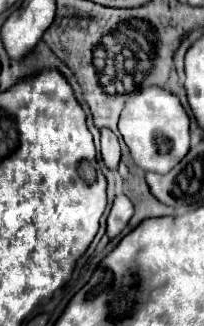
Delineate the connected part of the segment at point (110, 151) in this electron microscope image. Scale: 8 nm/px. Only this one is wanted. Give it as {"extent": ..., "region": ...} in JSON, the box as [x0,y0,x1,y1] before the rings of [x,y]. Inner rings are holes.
{"extent":[101,128,119,168],"region":[[[101,128],[101,156],[109,168],[117,168],[119,164],[119,142],[117,136],[109,128]]]}

